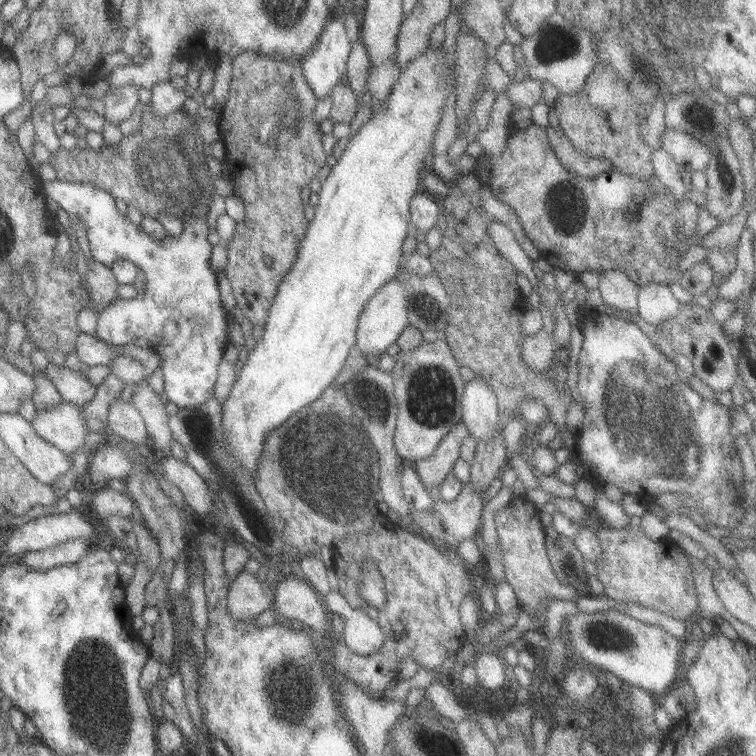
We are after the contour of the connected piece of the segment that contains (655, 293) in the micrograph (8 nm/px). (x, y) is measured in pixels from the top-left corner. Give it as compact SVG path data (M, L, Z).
M647 283L638 287L636 314L642 321L656 328L663 320L677 316L681 302L673 297L668 285Z

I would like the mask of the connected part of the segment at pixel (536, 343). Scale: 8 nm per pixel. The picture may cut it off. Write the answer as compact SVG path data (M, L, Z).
M539 330L533 336L523 337L520 355L527 368L533 372L542 372L552 369L553 349L553 338Z

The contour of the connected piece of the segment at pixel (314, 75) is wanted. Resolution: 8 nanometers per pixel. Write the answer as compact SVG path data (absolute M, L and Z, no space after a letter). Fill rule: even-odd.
M337 17L332 22L329 22L329 24L324 24L323 30L312 47L311 52L300 57L303 78L317 99L329 95L331 89L338 82L341 82L341 79L344 77L346 60L352 43L345 33L343 17Z

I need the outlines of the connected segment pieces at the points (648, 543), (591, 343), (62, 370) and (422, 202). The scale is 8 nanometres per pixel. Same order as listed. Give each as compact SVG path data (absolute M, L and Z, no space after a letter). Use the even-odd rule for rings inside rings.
M594 518L591 524L600 544L599 558L593 563L604 595L620 607L627 602L635 602L639 606L657 610L665 617L687 621L689 614L697 608L689 555L667 536L651 540L639 528L604 529L595 526Z
M584 309L581 318L577 323L583 342L577 355L577 392L581 398L582 408L584 408L583 418L579 432L575 435L575 450L578 455L579 466L587 467L587 474L594 474L601 478L601 482L607 482L607 486L617 486L626 494L647 494L658 495L661 493L671 493L683 495L695 500L699 508L699 514L705 522L711 526L721 527L725 530L734 528L742 518L745 492L743 491L742 468L736 453L733 437L728 433L730 425L730 408L724 407L717 402L712 402L702 398L696 391L693 391L687 382L675 370L669 360L659 351L654 340L640 330L635 323L627 322L621 317L604 315L594 311Z
M48 363L45 370L39 374L45 375L45 378L53 383L63 401L75 406L82 407L95 394L96 387L87 379L88 376L73 372L64 366Z
M417 192L409 200L409 225L420 235L427 233L436 226L437 214L440 213L439 202L427 193Z

